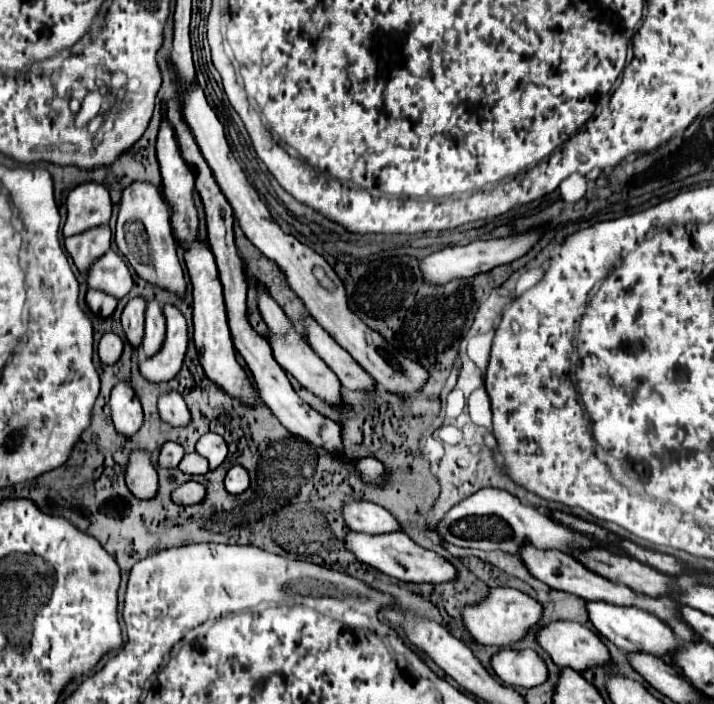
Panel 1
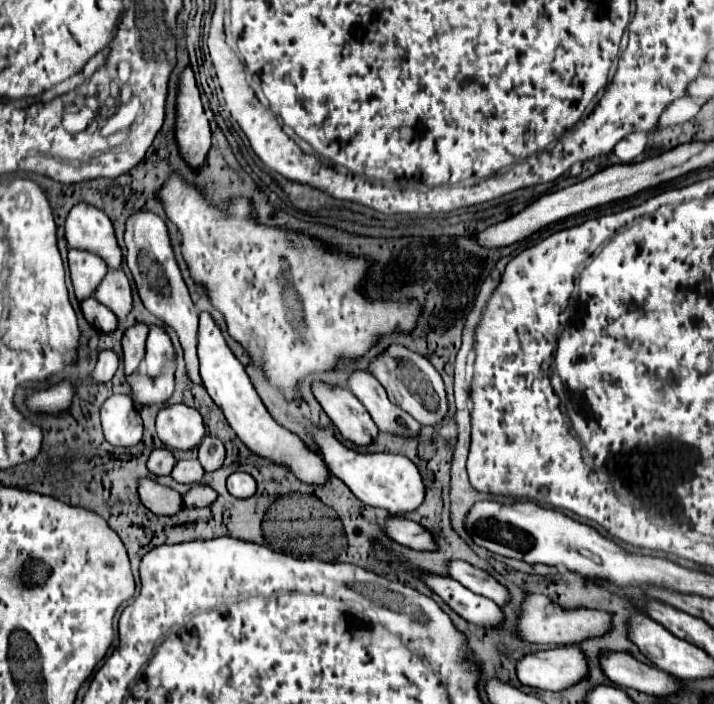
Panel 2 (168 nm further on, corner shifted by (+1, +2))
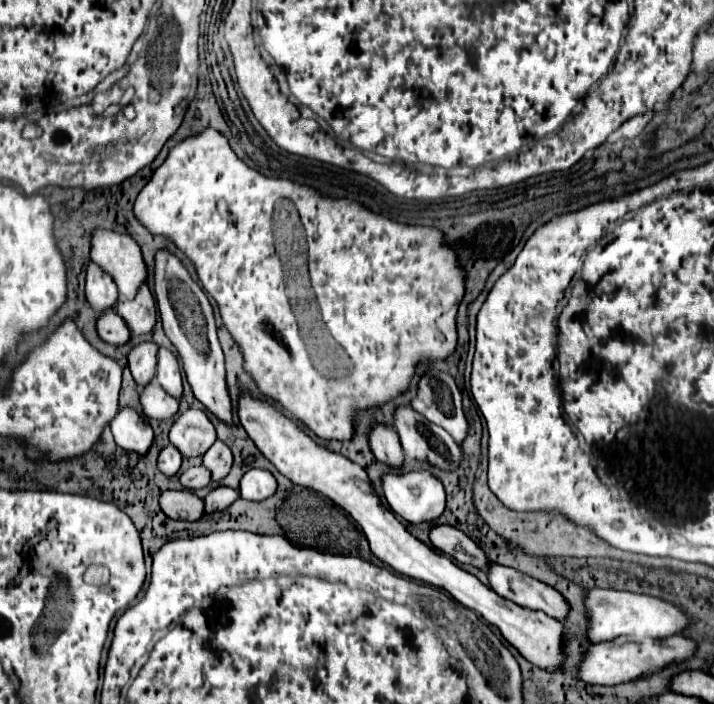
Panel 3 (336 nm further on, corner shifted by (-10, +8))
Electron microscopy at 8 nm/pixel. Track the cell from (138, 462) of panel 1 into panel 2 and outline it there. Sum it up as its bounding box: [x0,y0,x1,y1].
[137,478,183,516]

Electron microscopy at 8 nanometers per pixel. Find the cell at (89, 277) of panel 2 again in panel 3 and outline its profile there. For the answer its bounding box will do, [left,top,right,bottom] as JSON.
[86,262,118,314]

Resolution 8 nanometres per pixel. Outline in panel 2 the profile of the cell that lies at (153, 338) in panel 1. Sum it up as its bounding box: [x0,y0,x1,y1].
[145,326,173,376]

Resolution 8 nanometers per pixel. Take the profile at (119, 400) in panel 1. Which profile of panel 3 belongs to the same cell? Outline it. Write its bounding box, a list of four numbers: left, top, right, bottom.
[110,408,152,454]

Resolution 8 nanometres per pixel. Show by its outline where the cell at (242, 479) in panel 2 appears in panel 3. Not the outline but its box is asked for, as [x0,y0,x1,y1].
[240,470,276,502]

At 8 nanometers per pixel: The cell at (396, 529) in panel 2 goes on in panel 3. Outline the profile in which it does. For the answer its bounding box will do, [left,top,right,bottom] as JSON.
[430,526,490,572]

